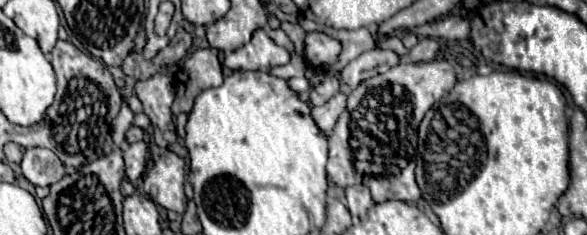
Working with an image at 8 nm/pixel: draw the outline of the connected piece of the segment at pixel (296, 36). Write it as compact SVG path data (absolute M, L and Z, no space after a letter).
M282 22L280 28L282 28L282 30L286 32L286 36L294 42L296 54L304 58L304 38L306 38L306 30L304 30L300 24L292 24L292 22Z

